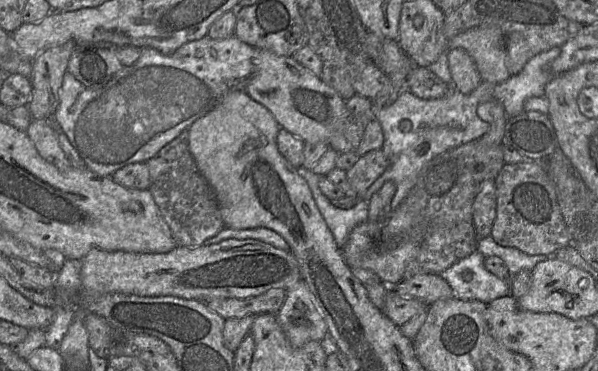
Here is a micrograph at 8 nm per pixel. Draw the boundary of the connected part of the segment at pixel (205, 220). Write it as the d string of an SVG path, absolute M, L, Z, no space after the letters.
M187 151L176 160L154 157L145 162L150 173L149 190L179 245L197 247L225 228L216 196Z

